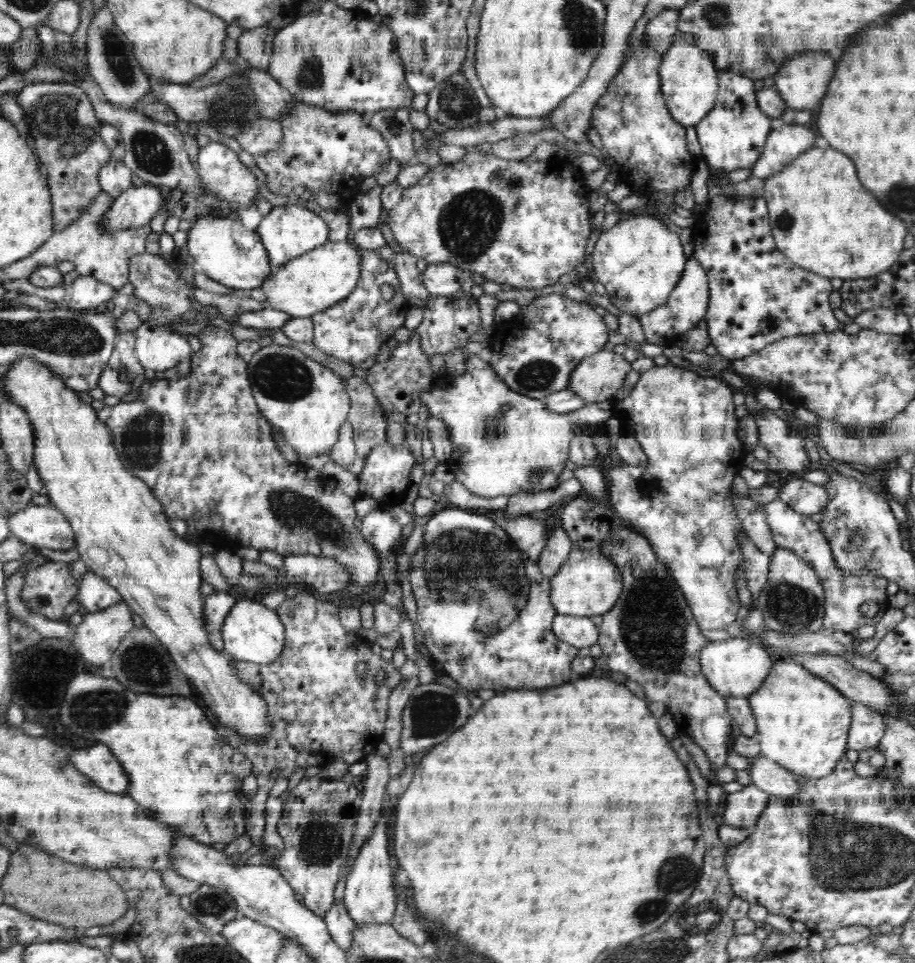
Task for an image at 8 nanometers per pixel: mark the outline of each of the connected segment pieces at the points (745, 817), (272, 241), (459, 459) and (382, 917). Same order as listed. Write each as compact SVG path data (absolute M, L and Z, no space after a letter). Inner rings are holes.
M743 785L742 790L726 794L724 824L736 829L753 829L768 807L770 794L756 785Z
M292 201L284 206L273 206L256 231L260 235L262 244L266 247L271 269L276 272L289 260L302 256L305 252L314 250L328 241L329 226L314 211Z
M467 354L466 370L459 379L446 389L440 388L440 381L437 381L435 388L430 387L426 392L422 392L420 401L428 407L431 416L439 418L447 426L449 437L452 440L452 450L450 460L450 472L456 475L456 481L464 484L466 488L478 495L486 498L495 496L510 496L517 492L531 492L546 490L556 485L562 484L559 479L560 474L566 468L569 460L570 442L581 430L581 426L607 421L615 415L613 411L613 400L590 404L567 414L558 414L546 409L545 400L530 399L528 396L518 395L510 390L507 384L494 373L490 364L480 359L476 354ZM494 417L497 422L498 432L495 437L488 437L488 418ZM532 474L538 475L538 482L531 480Z
M382 810L381 818L370 839L361 847L346 880L346 890L343 896L343 905L349 917L356 926L374 926L374 924L390 924L396 908L396 893L394 891L394 873L390 868L390 850L388 850L388 824L393 819L393 811Z

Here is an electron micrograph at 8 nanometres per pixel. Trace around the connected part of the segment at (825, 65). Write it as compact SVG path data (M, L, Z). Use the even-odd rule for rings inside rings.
M807 51L784 63L773 76L773 87L787 107L811 109L822 100L836 62L826 52Z

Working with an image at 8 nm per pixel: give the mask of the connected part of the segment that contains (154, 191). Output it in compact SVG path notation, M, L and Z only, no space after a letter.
M132 185L124 190L112 201L101 226L108 232L156 226L163 216L160 208L166 204L159 187Z

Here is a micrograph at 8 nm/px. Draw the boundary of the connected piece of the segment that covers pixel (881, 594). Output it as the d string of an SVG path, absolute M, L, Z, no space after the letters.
M779 498L764 504L765 519L771 529L775 546L790 549L795 555L802 557L818 575L825 592L825 616L823 623L826 629L842 632L852 632L861 626L876 625L884 612L892 606L886 587L889 580L875 571L843 571L835 566L831 548L823 535L820 525L810 519L810 515L803 515L792 510Z

